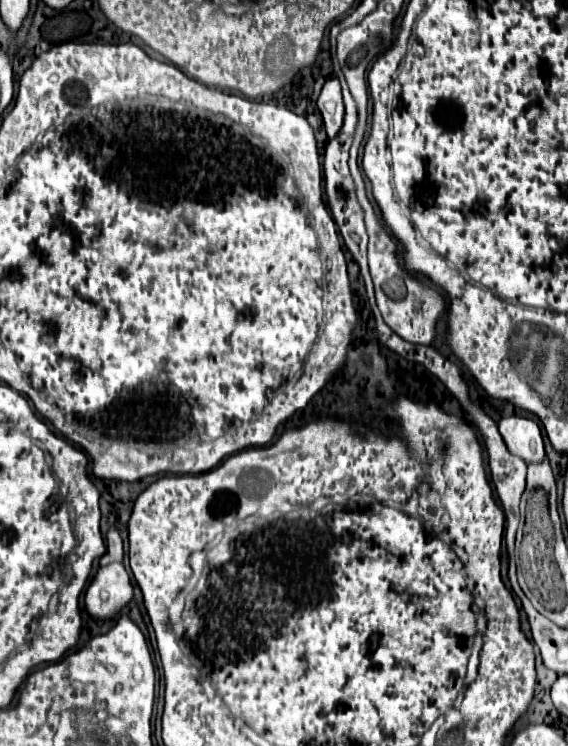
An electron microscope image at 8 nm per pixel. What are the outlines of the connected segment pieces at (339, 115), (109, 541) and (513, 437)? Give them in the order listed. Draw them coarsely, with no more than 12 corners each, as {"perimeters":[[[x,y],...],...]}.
{"perimeters":[[[336,77],[324,83],[318,97],[328,137],[344,121],[344,101]],[[116,529],[106,535],[100,565],[122,561],[122,539]],[[512,415],[498,427],[508,451],[526,465],[546,457],[534,421]]]}

